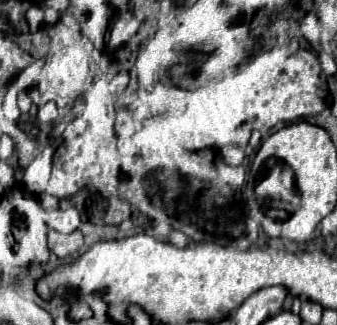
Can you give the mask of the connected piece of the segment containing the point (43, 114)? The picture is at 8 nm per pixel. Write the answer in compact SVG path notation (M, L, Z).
M49 102L37 110L37 120L39 122L55 122L57 114L59 114L59 108L53 102Z

